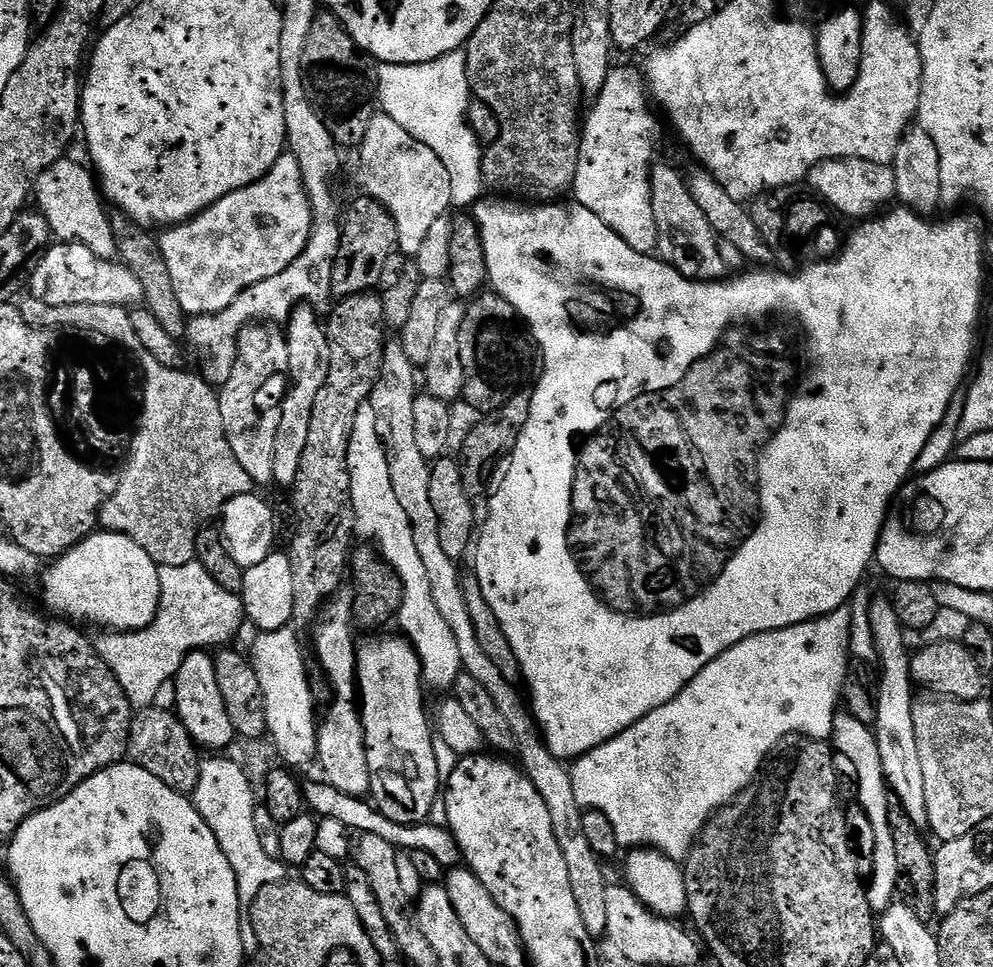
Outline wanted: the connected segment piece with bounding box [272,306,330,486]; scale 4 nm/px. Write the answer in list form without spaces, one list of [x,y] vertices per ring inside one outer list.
[[[312,306],[295,308],[292,317],[286,322],[288,338],[288,370],[296,385],[288,392],[284,405],[280,408],[280,416],[276,420],[276,436],[272,439],[274,454],[273,481],[278,485],[295,485],[298,478],[298,466],[302,466],[302,454],[306,451],[306,438],[310,435],[310,418],[314,414],[314,402],[318,402],[318,394],[322,394],[322,386],[326,386],[326,374],[330,370],[330,342],[322,320],[316,317],[317,309]]]

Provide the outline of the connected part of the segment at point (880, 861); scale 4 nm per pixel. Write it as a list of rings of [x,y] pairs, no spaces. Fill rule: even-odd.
[[[851,714],[837,715],[832,727],[831,743],[841,757],[852,763],[856,771],[856,788],[860,791],[860,808],[872,827],[872,881],[866,884],[868,901],[873,913],[883,914],[884,911],[897,899],[900,887],[898,874],[898,858],[894,851],[894,834],[890,830],[890,791],[887,778],[884,776],[882,757],[879,753],[876,733],[869,725],[864,724],[857,716]]]

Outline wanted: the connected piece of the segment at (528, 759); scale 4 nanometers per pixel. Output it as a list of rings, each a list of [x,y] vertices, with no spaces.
[[[388,342],[384,345],[384,370],[372,391],[370,411],[374,418],[374,426],[378,426],[378,438],[384,447],[386,462],[390,466],[390,486],[394,486],[394,494],[406,518],[410,518],[410,526],[414,530],[414,540],[418,545],[418,554],[422,554],[422,562],[426,565],[426,576],[430,578],[430,590],[434,604],[438,606],[438,614],[446,618],[446,626],[458,641],[458,654],[462,654],[462,669],[470,678],[476,681],[494,698],[498,711],[506,718],[514,738],[518,738],[518,759],[522,771],[534,782],[538,794],[542,794],[542,802],[546,802],[546,810],[550,810],[550,822],[554,830],[554,838],[558,838],[558,850],[562,850],[562,858],[566,858],[566,870],[570,874],[570,886],[574,890],[574,902],[582,917],[586,930],[594,938],[603,937],[606,933],[607,907],[606,890],[610,883],[609,877],[604,877],[605,866],[602,859],[590,846],[582,828],[584,812],[578,806],[578,798],[574,798],[574,782],[571,771],[565,761],[560,760],[548,748],[536,717],[529,705],[520,697],[517,685],[513,681],[502,678],[498,666],[486,658],[482,645],[478,643],[478,633],[474,630],[474,621],[470,618],[470,609],[466,606],[464,597],[464,581],[459,572],[457,561],[446,554],[442,547],[442,534],[438,534],[438,514],[434,514],[434,506],[430,503],[430,474],[432,464],[418,451],[416,435],[414,435],[414,402],[418,395],[416,389],[417,365],[406,358],[406,350],[398,342]]]

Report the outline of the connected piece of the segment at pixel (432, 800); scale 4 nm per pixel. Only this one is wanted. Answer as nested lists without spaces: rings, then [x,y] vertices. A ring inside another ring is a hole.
[[[384,634],[369,635],[372,636],[369,640],[361,639],[356,650],[358,700],[362,705],[360,721],[364,724],[366,762],[370,762],[370,796],[386,818],[399,824],[422,824],[428,820],[430,810],[438,803],[442,792],[438,758],[434,754],[434,728],[430,723],[430,712],[424,709],[424,675],[411,642],[400,634],[380,635]]]

